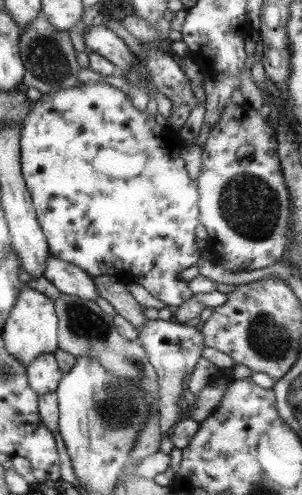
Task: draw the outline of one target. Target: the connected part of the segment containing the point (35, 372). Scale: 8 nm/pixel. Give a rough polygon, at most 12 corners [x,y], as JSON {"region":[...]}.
{"region":[[53,352],[26,367],[38,397],[56,392],[63,373]]}

